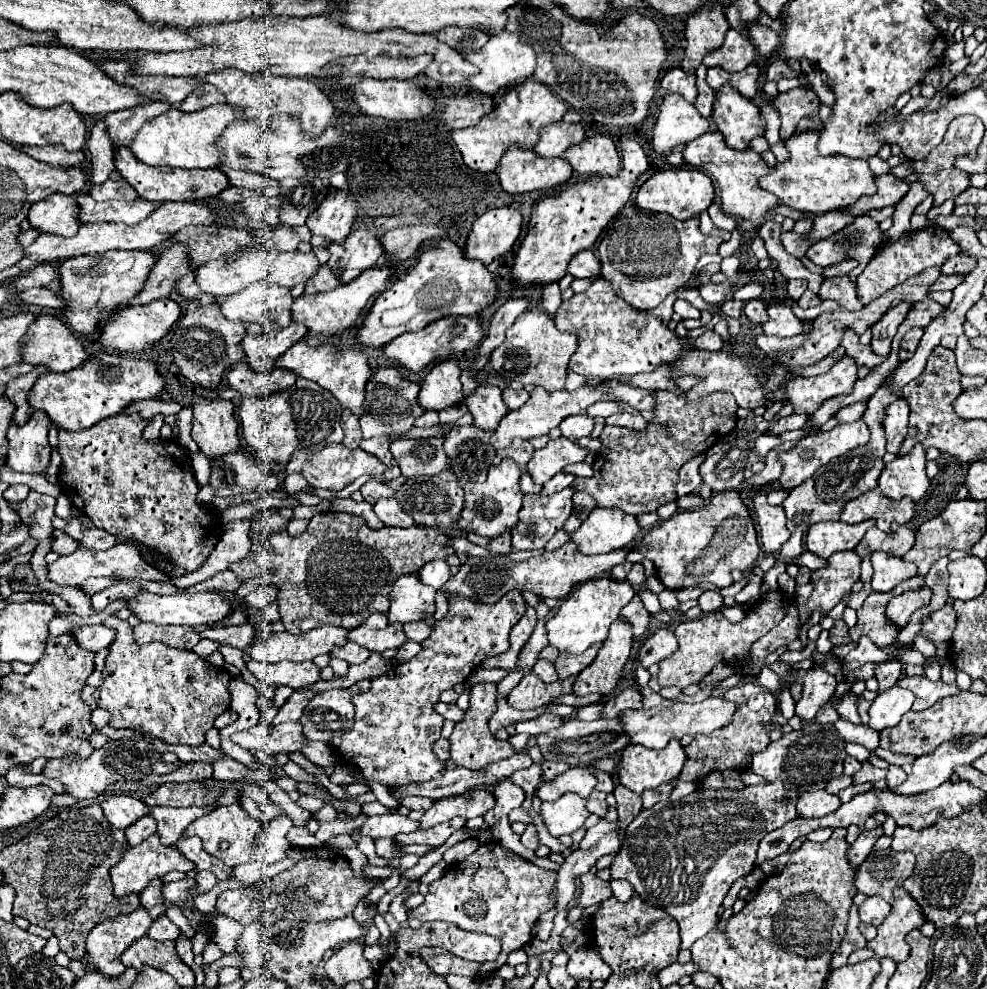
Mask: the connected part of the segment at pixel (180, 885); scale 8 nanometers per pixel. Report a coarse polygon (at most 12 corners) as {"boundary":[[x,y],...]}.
{"boundary":[[195,879],[163,885],[163,897],[169,903],[181,905]]}

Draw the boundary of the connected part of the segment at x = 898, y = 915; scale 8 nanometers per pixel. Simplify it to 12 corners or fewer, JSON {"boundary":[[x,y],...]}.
{"boundary":[[895,889],[891,913],[867,947],[877,959],[903,963],[905,935],[925,923],[921,907]]}

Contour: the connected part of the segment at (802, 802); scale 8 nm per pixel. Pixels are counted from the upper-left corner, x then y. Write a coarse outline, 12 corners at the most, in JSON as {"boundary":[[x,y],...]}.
{"boundary":[[827,791],[803,793],[797,813],[823,817],[839,807],[841,799]]}

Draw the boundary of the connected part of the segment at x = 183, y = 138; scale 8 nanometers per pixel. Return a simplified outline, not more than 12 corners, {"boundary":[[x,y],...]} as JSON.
{"boundary":[[229,105],[147,121],[129,143],[153,167],[209,169]]}

